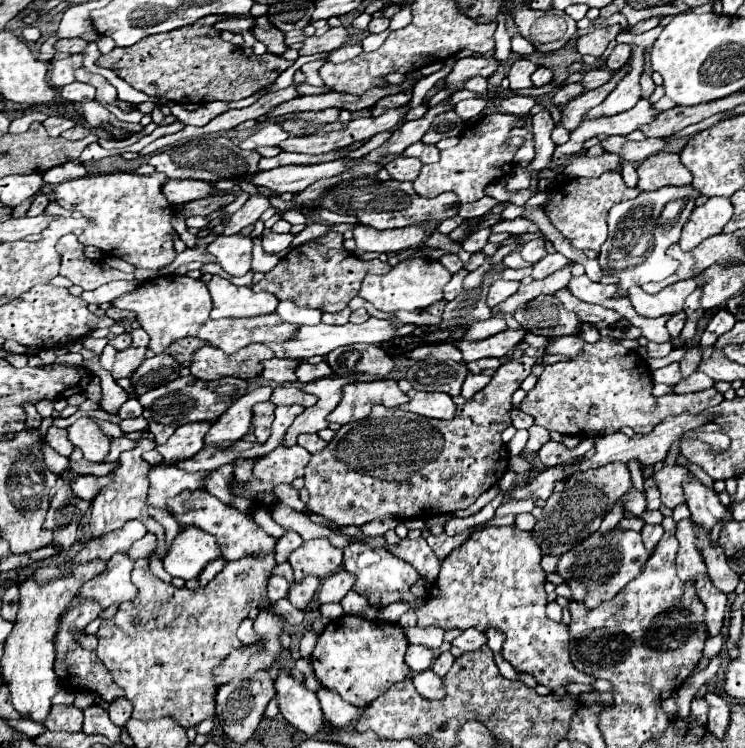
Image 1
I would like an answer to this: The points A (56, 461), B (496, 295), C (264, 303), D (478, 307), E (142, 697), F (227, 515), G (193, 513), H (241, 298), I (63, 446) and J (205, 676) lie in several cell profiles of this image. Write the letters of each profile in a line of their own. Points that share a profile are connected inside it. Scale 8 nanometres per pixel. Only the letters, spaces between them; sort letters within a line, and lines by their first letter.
A
B
C H
D
E J
F G
I

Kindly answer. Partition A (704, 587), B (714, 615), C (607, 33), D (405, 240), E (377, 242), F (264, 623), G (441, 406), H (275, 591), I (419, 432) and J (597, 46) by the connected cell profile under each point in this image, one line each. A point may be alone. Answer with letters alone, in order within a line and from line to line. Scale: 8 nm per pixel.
A B
C J
D E
F
G
H
I

